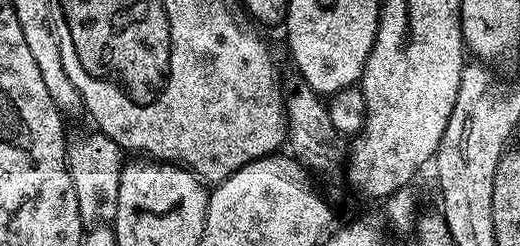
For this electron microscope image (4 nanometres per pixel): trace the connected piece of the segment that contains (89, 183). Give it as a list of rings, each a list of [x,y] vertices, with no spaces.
[[[90,130],[80,140],[72,139],[67,150],[67,168],[77,190],[77,206],[87,226],[107,226],[117,214],[117,194],[121,190],[121,174],[125,163],[124,149],[105,133]]]

